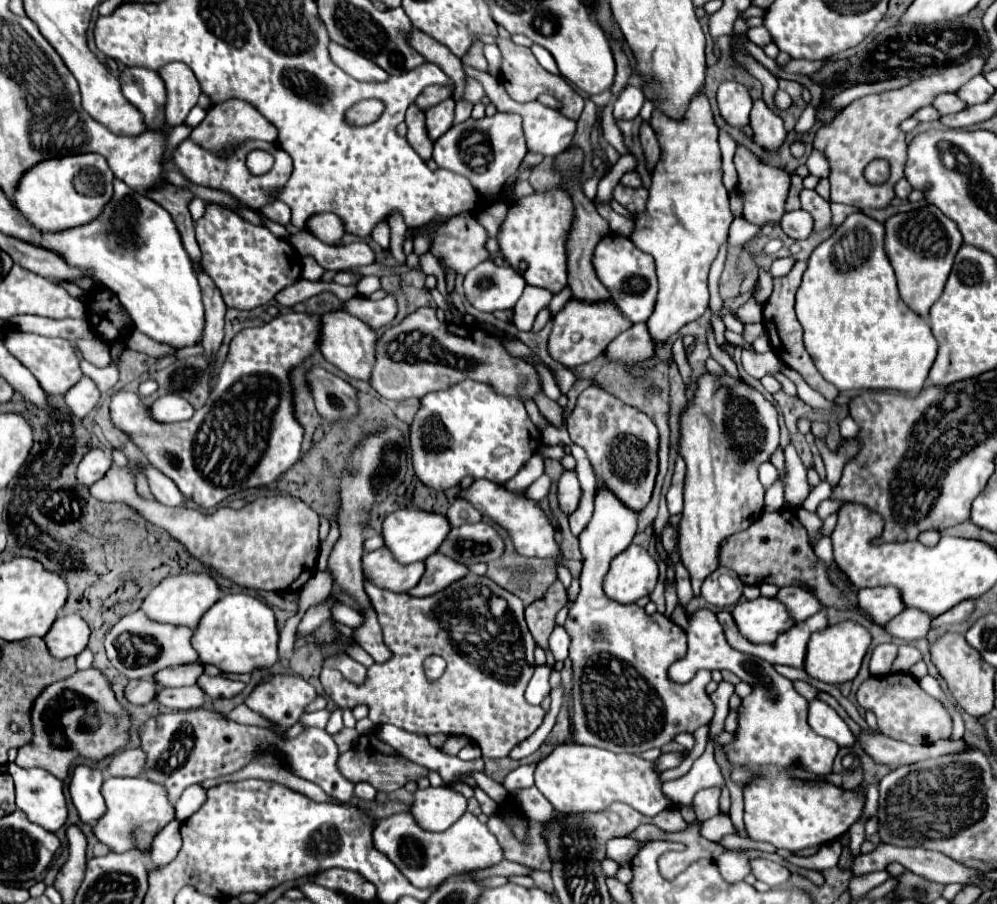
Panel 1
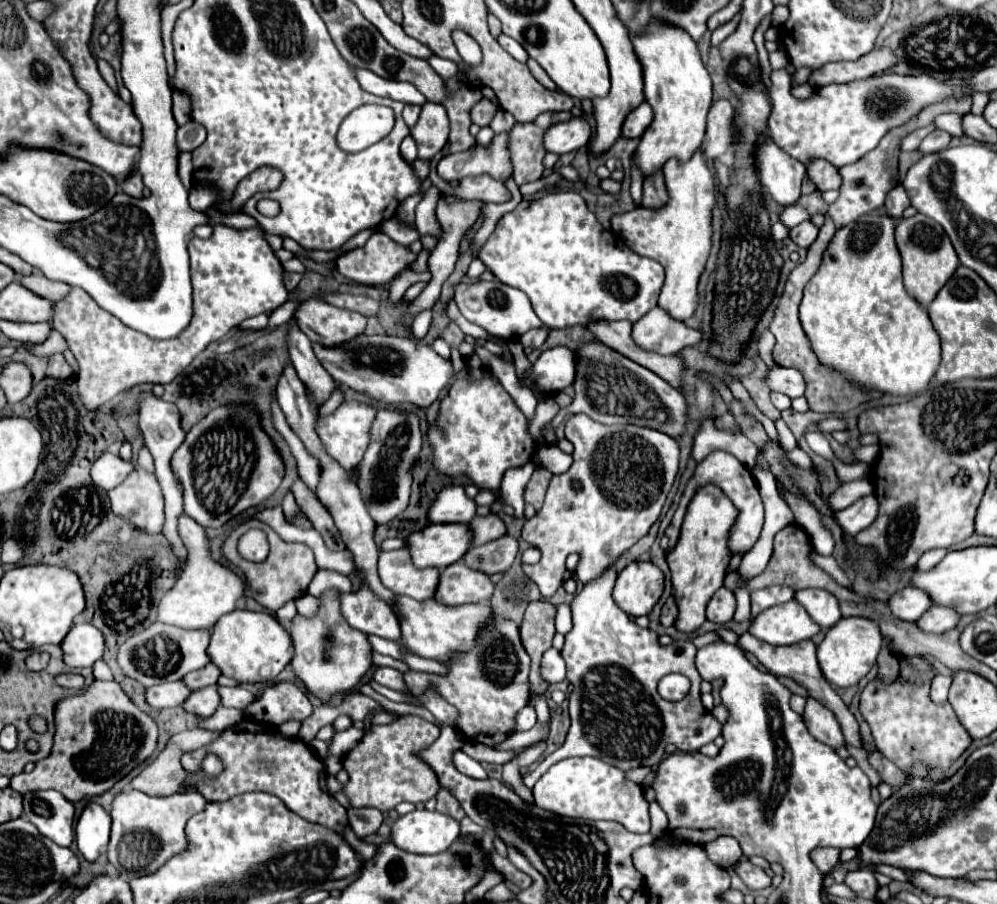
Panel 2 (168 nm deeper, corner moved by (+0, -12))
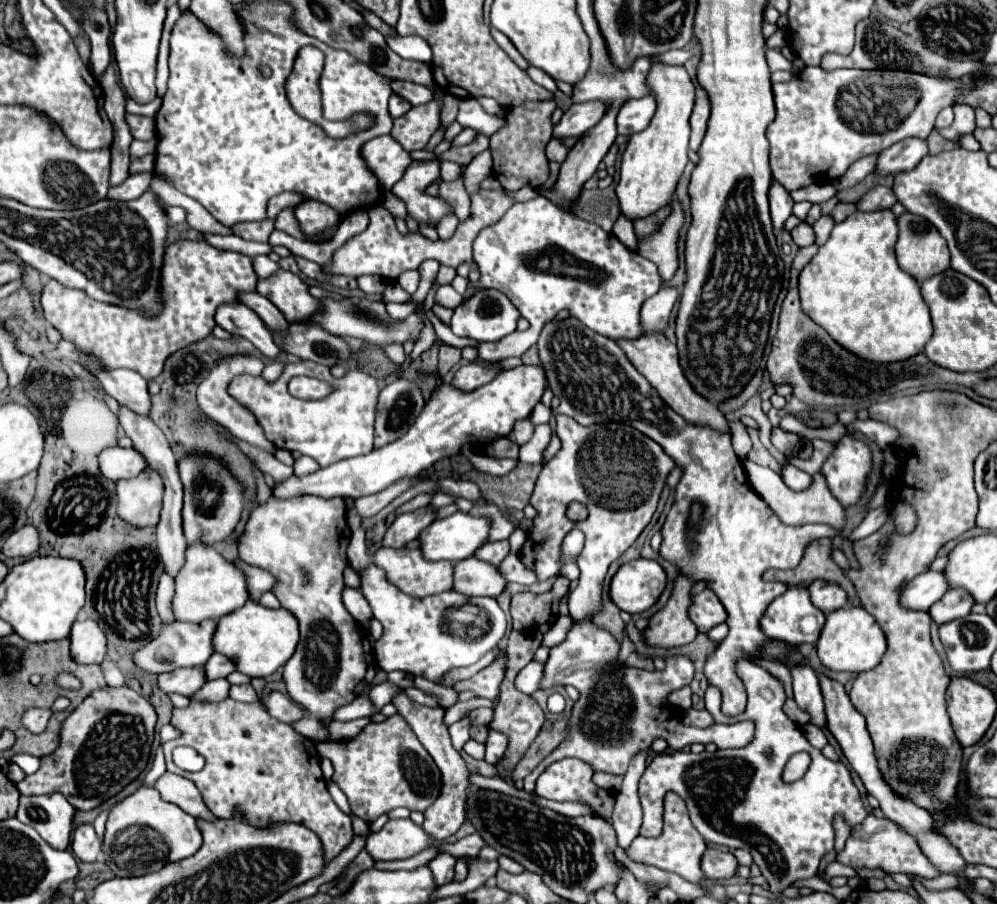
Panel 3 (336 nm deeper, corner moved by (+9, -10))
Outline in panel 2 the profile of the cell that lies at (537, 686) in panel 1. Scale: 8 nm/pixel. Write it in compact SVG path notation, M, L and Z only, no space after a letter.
M526 705L526 707L518 713L518 717L516 717L518 731L526 731L526 729L530 729L534 721L536 721L536 709L534 709L534 705Z

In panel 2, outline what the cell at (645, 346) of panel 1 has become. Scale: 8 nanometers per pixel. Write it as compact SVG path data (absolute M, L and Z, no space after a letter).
M654 307L646 317L634 323L632 329L634 343L640 349L648 349L662 355L672 355L684 347L698 345L702 333L688 329L686 323L672 319L660 307Z

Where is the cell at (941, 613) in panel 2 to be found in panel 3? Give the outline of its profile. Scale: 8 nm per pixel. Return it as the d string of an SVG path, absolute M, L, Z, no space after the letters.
M949 589L933 607L929 609L929 615L937 625L943 625L947 621L965 617L971 613L971 607L975 605L975 599L965 589Z

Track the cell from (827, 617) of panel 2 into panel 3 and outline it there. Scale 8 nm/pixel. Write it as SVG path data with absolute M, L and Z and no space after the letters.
M813 581L809 585L811 601L815 607L819 607L823 613L831 613L835 609L841 609L849 605L845 589L841 589L837 583L825 583L825 581Z

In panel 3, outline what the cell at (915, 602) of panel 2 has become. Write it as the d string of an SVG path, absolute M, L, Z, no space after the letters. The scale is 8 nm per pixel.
M927 571L915 577L901 595L901 605L917 611L927 611L949 589L947 577L937 571Z

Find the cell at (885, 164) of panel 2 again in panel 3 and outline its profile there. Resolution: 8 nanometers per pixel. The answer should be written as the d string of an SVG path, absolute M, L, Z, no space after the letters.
M823 215L821 219L815 221L813 229L815 229L815 233L817 233L817 241L815 241L815 245L821 247L821 245L829 239L829 233L831 233L831 229L833 229L833 221L831 221L831 217L829 217L829 215Z

